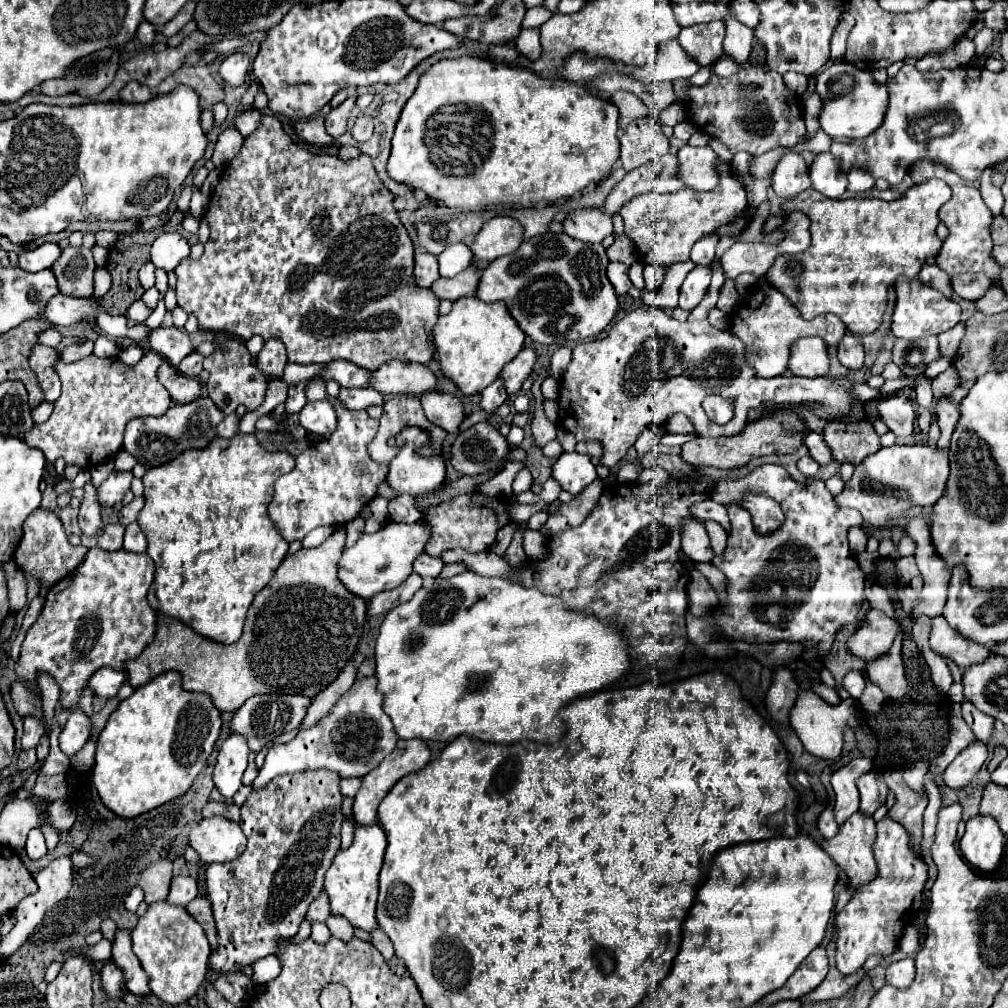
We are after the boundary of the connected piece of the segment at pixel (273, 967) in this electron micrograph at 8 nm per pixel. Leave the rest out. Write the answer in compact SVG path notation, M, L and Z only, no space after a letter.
M267 955L267 957L255 959L255 961L251 963L251 969L253 969L251 981L257 983L257 985L261 985L261 983L271 981L271 977L277 977L277 975L279 975L277 963L279 963L279 961L275 961L275 955Z

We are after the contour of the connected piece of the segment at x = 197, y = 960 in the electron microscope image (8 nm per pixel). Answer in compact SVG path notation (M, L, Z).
M167 901L151 903L147 913L139 917L131 939L133 953L149 977L149 989L153 995L165 1003L179 1005L197 993L199 985L207 977L211 947L203 927L183 907L173 907Z

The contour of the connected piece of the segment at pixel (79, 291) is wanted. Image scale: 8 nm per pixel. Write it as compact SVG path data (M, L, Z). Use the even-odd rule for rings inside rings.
M87 245L65 247L51 269L57 275L61 293L73 297L87 297L93 293L93 275L97 267Z

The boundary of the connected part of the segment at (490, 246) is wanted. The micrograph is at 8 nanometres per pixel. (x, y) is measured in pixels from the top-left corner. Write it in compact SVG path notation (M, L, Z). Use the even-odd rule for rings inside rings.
M497 215L489 219L477 233L471 251L473 259L481 263L491 263L501 255L513 253L523 243L523 225L515 217Z

